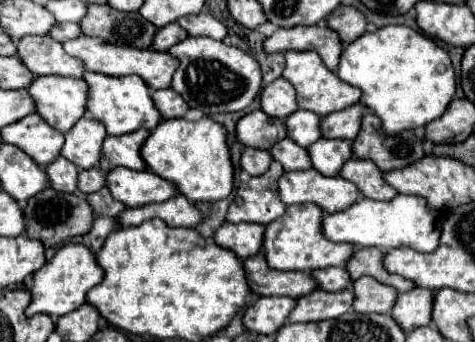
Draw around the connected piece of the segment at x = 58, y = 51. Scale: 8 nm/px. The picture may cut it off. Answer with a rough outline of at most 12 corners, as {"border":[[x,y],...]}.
{"border":[[26,35],[18,57],[36,75],[82,77],[52,37]]}

